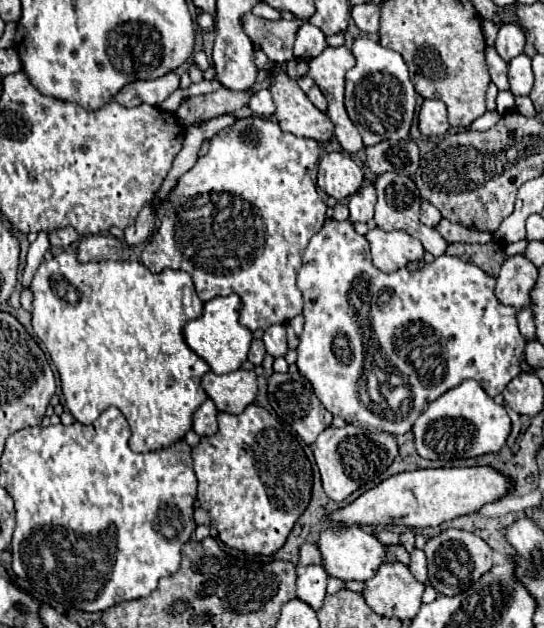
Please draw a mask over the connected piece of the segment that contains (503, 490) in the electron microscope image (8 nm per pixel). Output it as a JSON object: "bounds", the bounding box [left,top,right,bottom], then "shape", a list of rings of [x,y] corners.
{"bounds":[329,465,513,527],"shape":[[[475,465],[475,467],[441,467],[441,469],[417,469],[417,471],[405,471],[391,475],[389,479],[381,481],[377,487],[365,491],[359,495],[351,505],[333,511],[329,517],[343,525],[405,525],[405,527],[437,527],[443,521],[451,521],[463,515],[477,513],[483,505],[495,503],[503,499],[507,493],[511,493],[513,479],[505,475],[503,471],[497,471],[491,465]]]}

